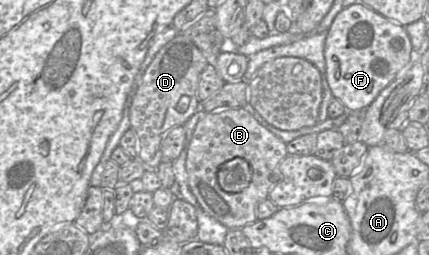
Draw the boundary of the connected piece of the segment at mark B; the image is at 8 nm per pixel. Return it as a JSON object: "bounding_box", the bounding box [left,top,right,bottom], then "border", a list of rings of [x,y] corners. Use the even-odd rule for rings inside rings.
{"bounding_box":[185,108,287,229],"border":[[[235,108],[207,113],[196,124],[192,138],[187,146],[185,167],[188,174],[188,185],[205,213],[228,229],[241,229],[257,220],[256,208],[260,202],[268,199],[270,188],[274,182],[274,172],[287,155],[286,143],[263,127],[247,109]],[[233,158],[244,159],[251,169],[251,180],[248,186],[238,193],[224,191],[217,181],[219,167]]]}

